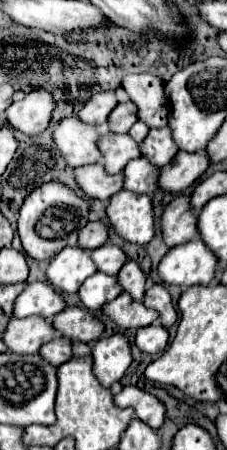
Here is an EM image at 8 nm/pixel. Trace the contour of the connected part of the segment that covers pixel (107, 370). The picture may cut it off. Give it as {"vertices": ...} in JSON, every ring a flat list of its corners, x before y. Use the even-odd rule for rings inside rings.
{"vertices":[[121,333,97,339,91,349,91,355,93,371,103,387,111,387,115,381,119,381,133,361,129,341]]}

